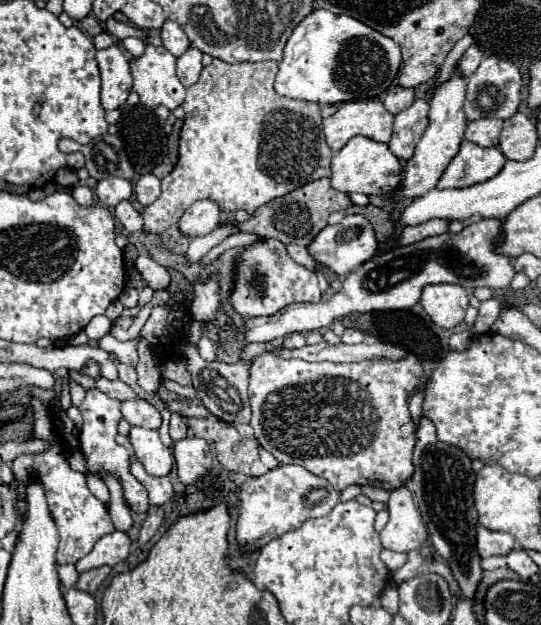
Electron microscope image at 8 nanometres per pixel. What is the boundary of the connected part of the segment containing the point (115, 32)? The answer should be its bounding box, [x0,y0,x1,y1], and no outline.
[106,17,146,39]

